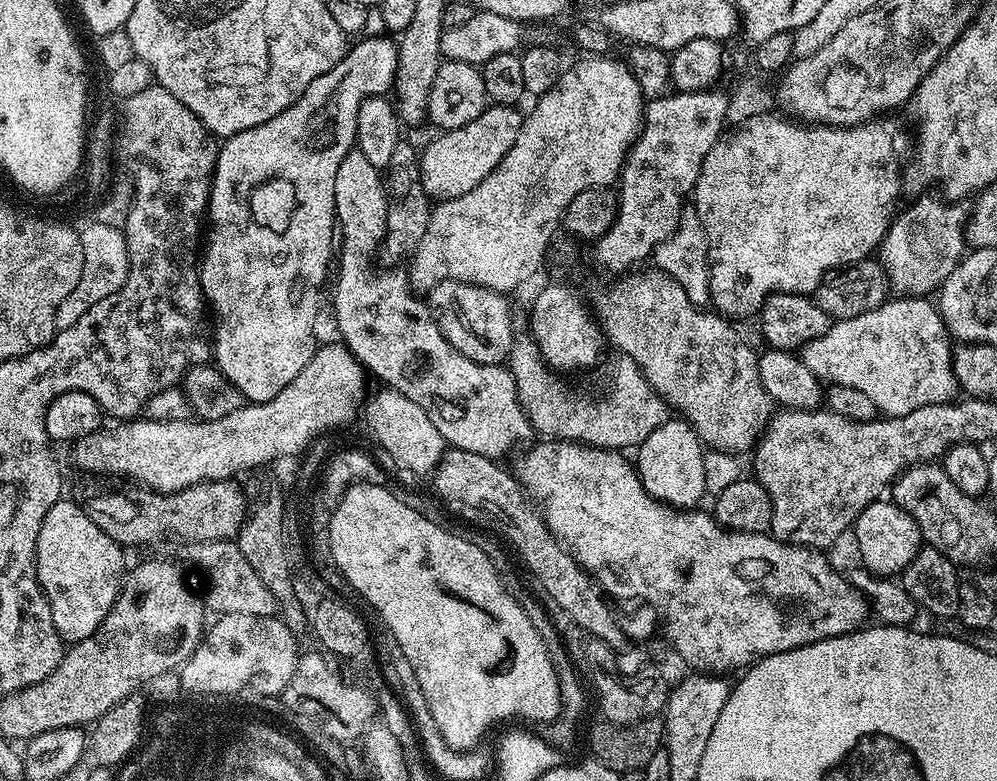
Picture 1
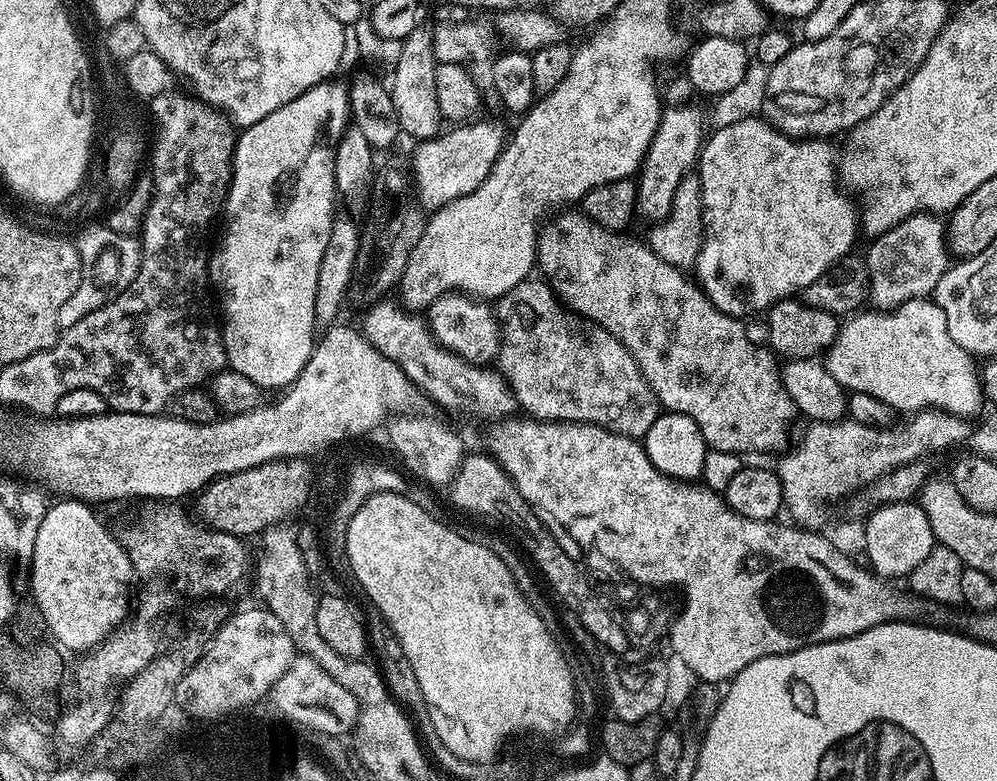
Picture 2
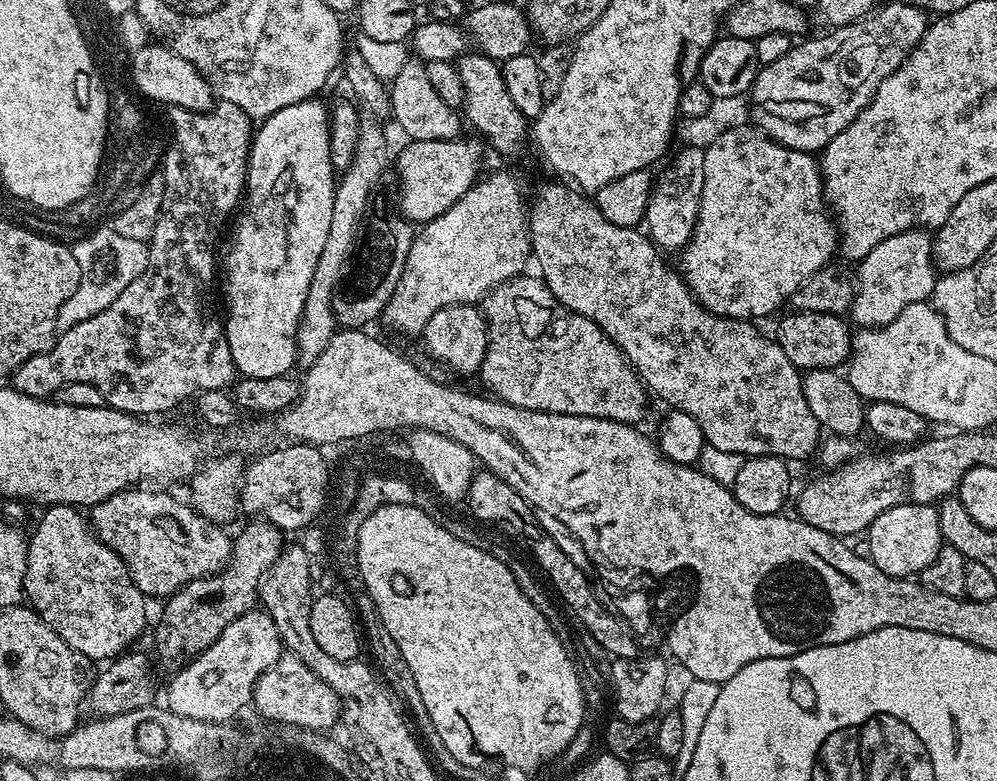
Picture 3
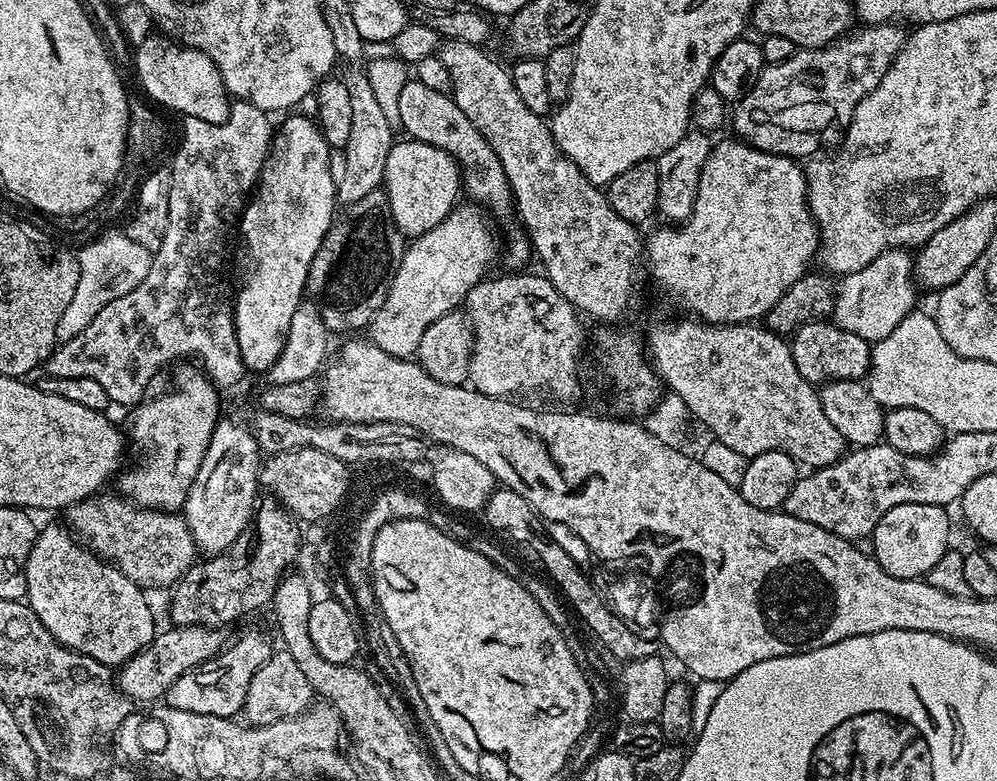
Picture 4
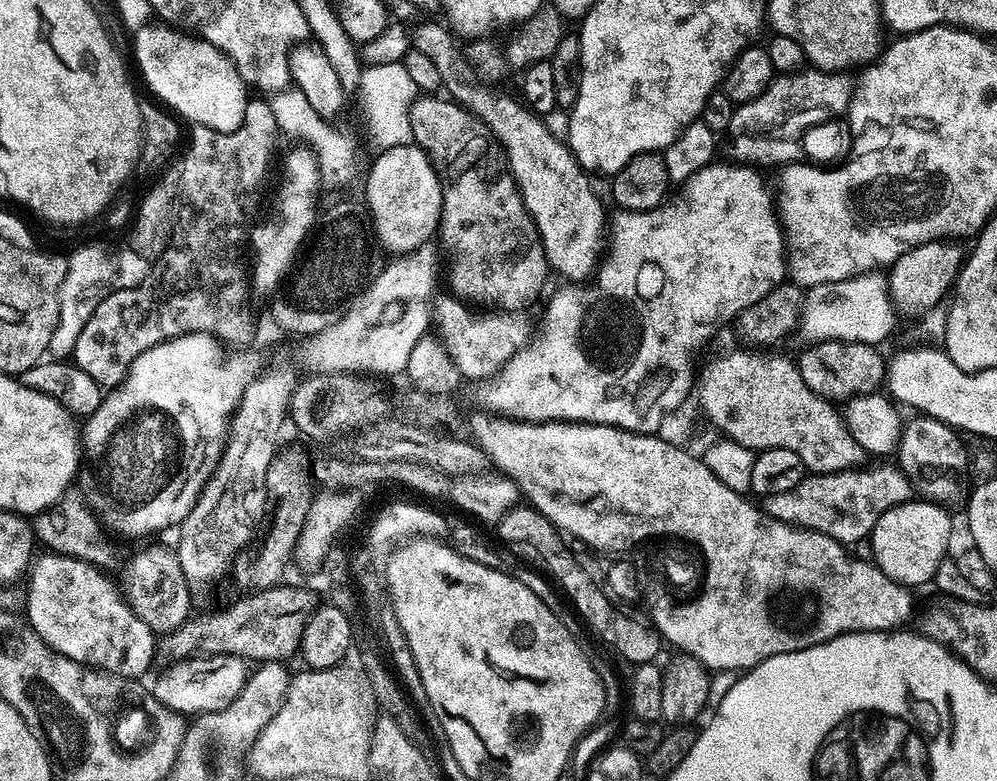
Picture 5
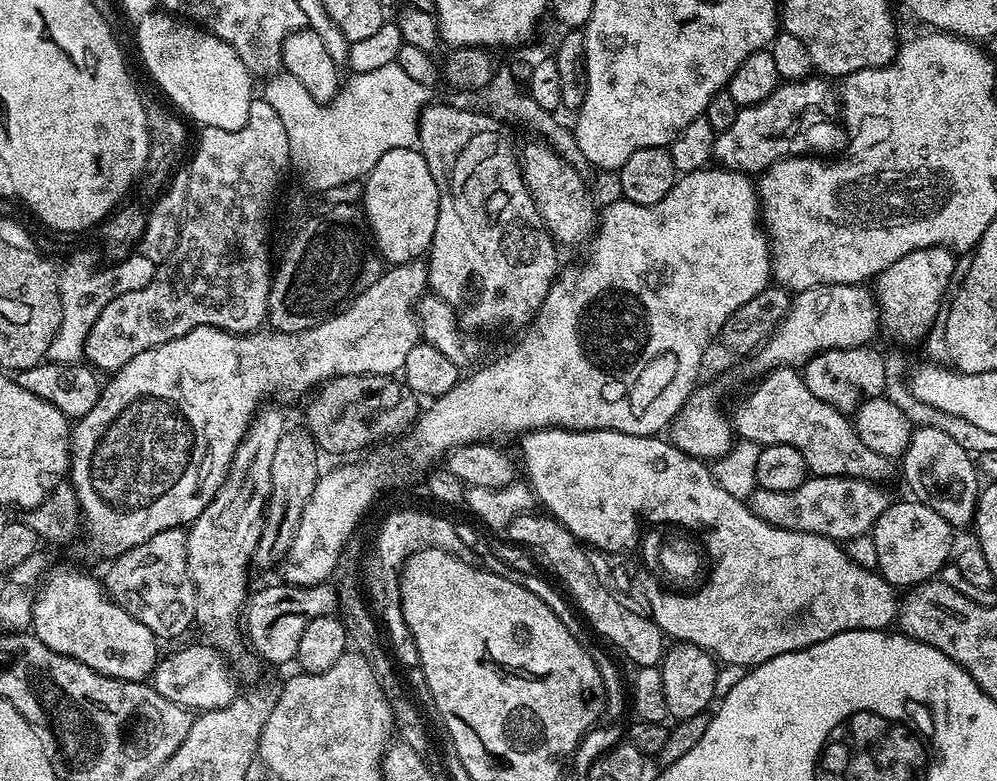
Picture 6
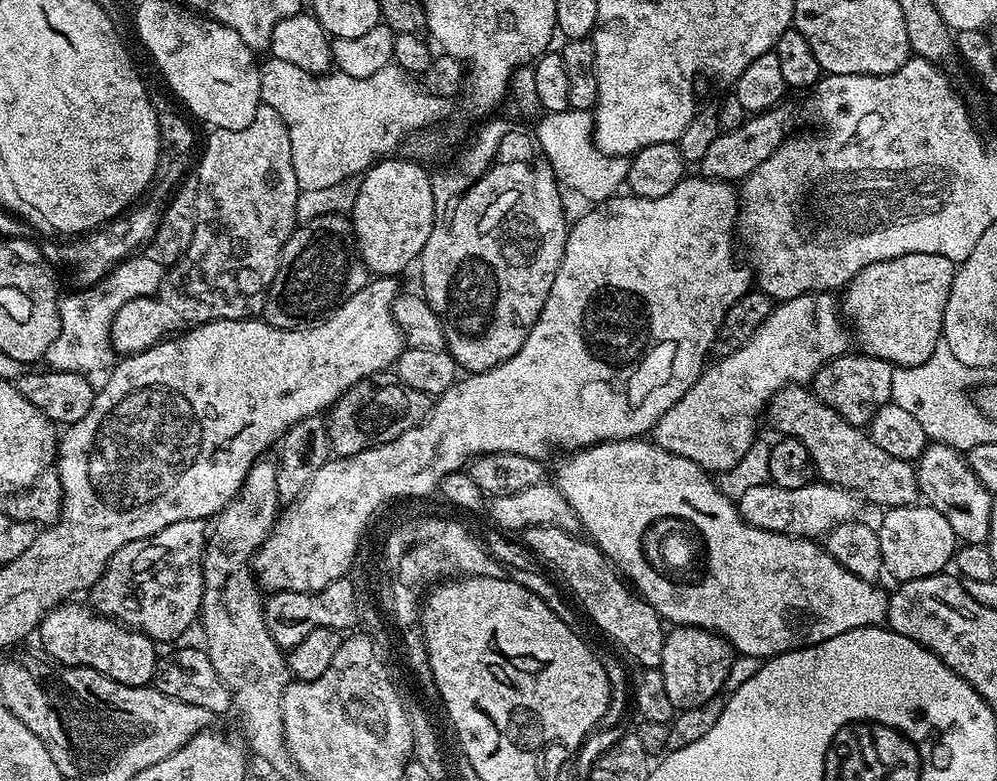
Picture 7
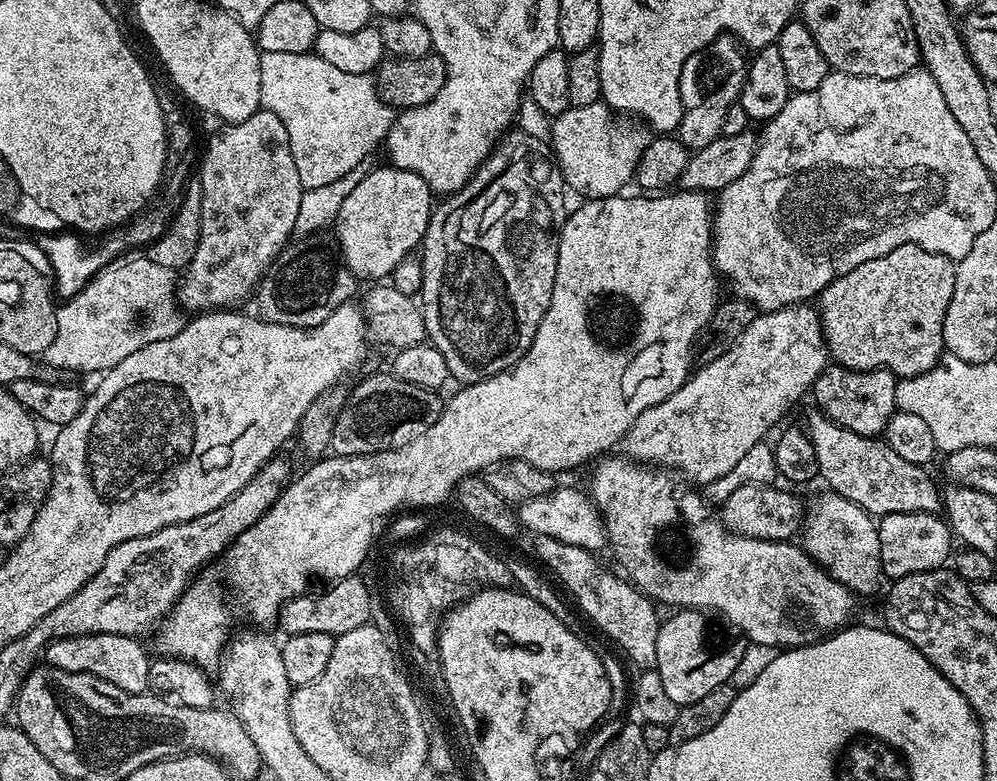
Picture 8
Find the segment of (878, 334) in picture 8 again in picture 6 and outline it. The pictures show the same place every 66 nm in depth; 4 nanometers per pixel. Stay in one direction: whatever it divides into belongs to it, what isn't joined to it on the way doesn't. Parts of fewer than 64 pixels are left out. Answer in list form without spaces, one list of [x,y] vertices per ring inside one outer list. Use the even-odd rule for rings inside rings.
[[[923,248],[898,258],[898,262],[894,262],[880,273],[875,281],[877,284],[876,288],[874,287],[874,295],[880,306],[883,327],[886,332],[888,328],[889,334],[894,339],[901,340],[904,344],[916,344],[931,330],[936,315],[938,320],[942,305],[953,287],[955,259],[957,260],[957,257],[947,248]],[[948,287],[950,287],[949,292]],[[944,295],[946,295],[945,300]],[[940,303],[942,303],[941,308]]]

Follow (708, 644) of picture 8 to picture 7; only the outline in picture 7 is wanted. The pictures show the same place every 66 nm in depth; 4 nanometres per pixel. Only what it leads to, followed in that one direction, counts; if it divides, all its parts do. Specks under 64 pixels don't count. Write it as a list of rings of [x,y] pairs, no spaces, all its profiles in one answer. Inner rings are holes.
[[[673,627],[665,635],[659,666],[666,678],[666,694],[670,694],[670,702],[678,710],[683,710],[717,699],[730,674],[733,659],[734,649],[723,636],[705,632],[703,628]]]

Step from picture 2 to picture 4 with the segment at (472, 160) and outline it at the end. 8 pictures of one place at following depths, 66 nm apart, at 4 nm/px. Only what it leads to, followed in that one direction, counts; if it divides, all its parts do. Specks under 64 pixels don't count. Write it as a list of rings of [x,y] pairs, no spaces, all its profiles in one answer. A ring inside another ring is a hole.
[[[397,139],[392,145],[382,188],[388,191],[386,208],[390,216],[392,212],[395,231],[415,238],[426,234],[426,230],[434,230],[434,226],[457,207],[456,195],[462,192],[462,169],[454,157],[446,154],[446,150],[438,150],[438,146],[430,146],[421,140],[403,139]]]

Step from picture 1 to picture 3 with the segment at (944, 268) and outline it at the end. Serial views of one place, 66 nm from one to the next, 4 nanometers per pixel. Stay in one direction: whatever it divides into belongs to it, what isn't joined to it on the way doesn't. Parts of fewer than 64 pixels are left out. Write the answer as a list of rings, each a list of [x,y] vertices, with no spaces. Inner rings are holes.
[[[911,228],[878,242],[878,246],[874,246],[874,250],[870,250],[870,254],[859,261],[857,268],[860,269],[855,269],[854,272],[856,296],[852,299],[850,320],[852,316],[851,323],[860,324],[856,326],[861,329],[885,328],[887,324],[894,322],[894,318],[898,318],[898,314],[902,314],[902,310],[906,310],[906,306],[925,303],[931,297],[938,279],[938,269],[932,259],[932,236],[919,228]]]

